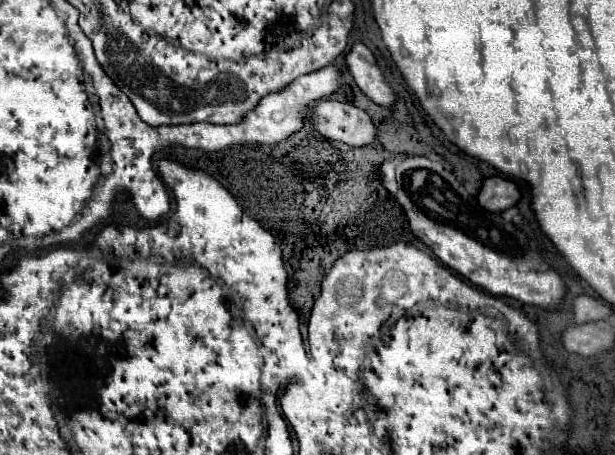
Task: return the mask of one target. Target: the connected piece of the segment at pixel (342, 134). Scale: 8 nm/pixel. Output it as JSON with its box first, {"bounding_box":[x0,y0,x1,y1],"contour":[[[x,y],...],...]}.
{"bounding_box":[310,99,374,147],"contour":[[[322,99],[310,121],[312,129],[330,141],[340,141],[350,147],[362,147],[374,141],[374,123],[366,111],[352,103]]]}

